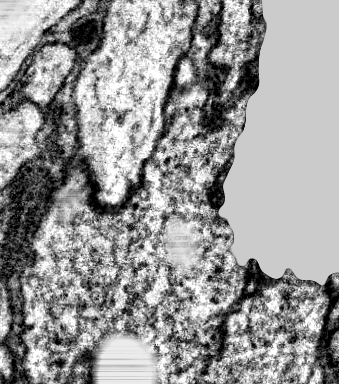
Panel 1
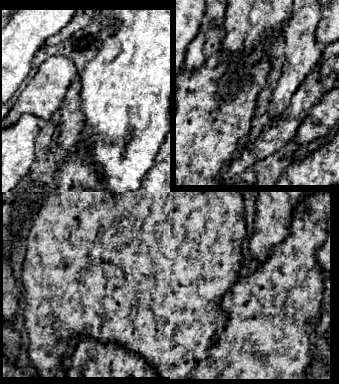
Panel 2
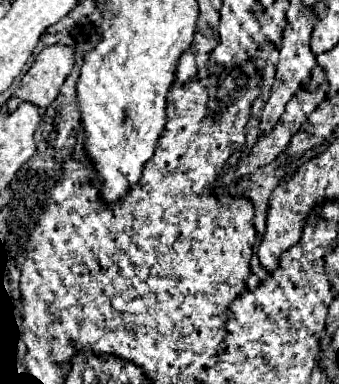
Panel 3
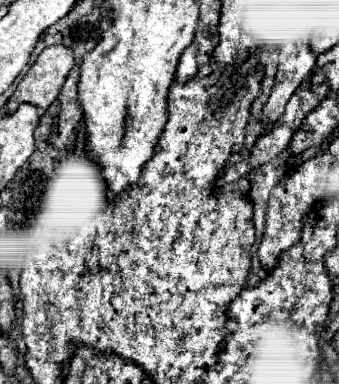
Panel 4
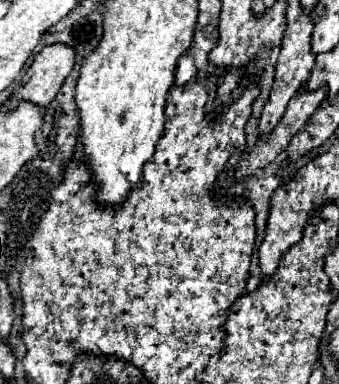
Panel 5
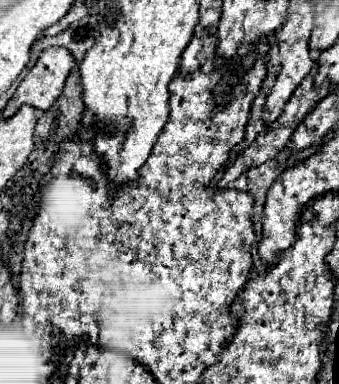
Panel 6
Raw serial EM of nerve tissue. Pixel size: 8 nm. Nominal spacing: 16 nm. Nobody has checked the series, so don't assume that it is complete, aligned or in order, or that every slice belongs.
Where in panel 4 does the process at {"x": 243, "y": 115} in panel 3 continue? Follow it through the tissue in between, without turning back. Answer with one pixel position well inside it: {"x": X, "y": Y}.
{"x": 151, "y": 278}

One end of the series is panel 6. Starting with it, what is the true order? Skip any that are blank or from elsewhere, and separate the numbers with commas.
6, 2, 4, 3, 5, 1

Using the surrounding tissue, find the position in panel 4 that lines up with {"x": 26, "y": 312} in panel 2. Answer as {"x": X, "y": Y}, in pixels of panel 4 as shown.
{"x": 24, "y": 320}

